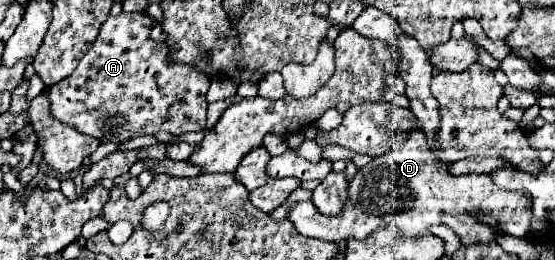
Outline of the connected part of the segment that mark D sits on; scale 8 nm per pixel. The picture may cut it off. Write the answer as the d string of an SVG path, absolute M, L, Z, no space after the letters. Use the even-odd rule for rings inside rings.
M422 131L410 133L402 145L360 167L346 193L346 203L338 215L326 217L318 213L312 201L302 201L292 207L288 219L298 233L306 237L348 241L364 239L386 225L394 225L406 237L422 237L424 233L430 233L432 225L444 225L444 215L472 217L474 221L500 231L502 213L530 207L530 195L526 191L498 189L488 175L450 175L442 161L428 155L428 139Z

